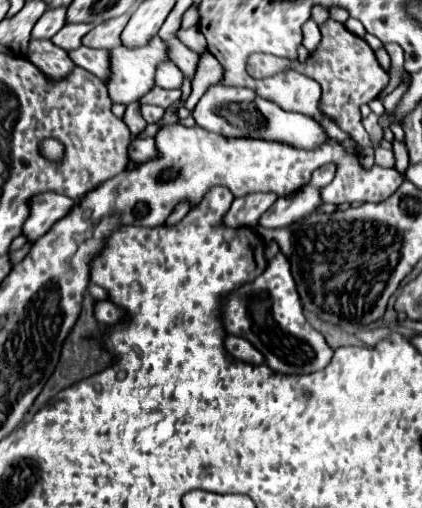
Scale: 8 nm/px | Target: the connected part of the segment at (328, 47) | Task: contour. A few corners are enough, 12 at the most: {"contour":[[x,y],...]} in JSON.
{"contour":[[328,18],[306,62],[254,54],[248,74],[296,70],[320,112],[370,148],[360,106],[388,84],[366,40]]}

